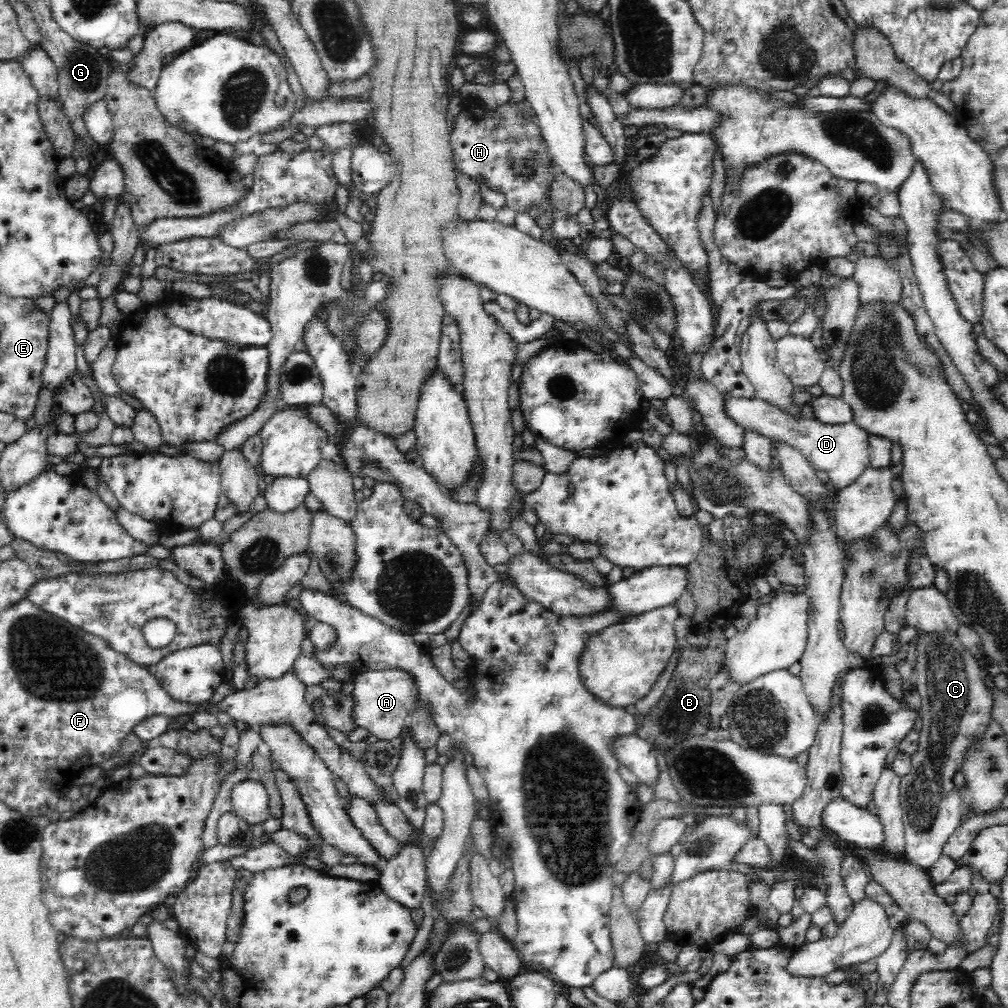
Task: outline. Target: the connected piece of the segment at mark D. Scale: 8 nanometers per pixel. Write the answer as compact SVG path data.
M726 398L725 409L742 428L798 449L814 471L828 473L835 491L855 482L869 467L869 434L853 420L846 424L821 423L816 418L793 416L783 408L760 399Z

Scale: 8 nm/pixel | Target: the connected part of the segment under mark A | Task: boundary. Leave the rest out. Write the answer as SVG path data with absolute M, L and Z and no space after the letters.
M400 669L368 671L357 674L349 684L349 690L356 706L353 707L353 720L357 728L363 728L380 740L392 740L400 736L404 728L404 718L414 709L416 683L412 675Z

